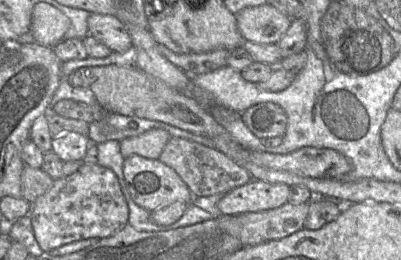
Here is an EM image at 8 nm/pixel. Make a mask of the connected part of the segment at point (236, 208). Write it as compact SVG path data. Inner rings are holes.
M252 180L228 192L219 202L220 215L239 216L275 209L288 203L290 187L283 183Z

